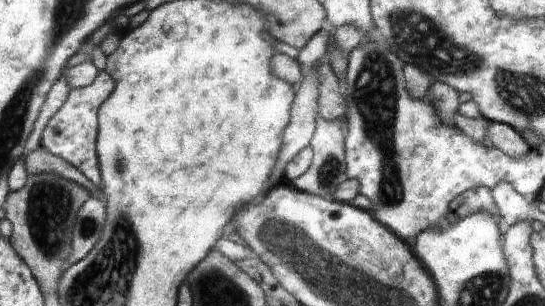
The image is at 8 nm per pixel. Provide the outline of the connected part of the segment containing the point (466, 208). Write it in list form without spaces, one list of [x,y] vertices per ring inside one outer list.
[[[485,186],[468,189],[468,194],[462,193],[460,200],[456,197],[456,202],[451,202],[450,204],[450,212],[446,214],[445,222],[447,224],[455,223],[467,214],[472,214],[476,211],[488,211],[490,214],[493,214],[497,218],[497,224],[501,228],[501,233],[504,234],[506,232],[508,224],[502,222],[490,189]]]

